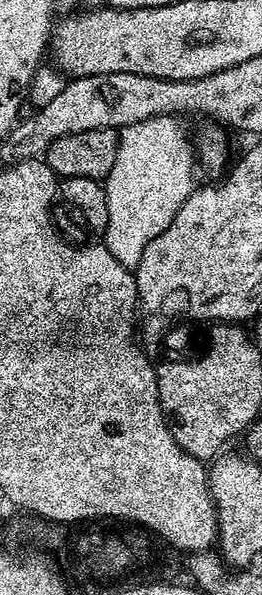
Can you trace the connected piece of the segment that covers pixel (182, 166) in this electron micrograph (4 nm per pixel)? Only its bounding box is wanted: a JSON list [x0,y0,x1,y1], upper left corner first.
[102,115,197,269]

